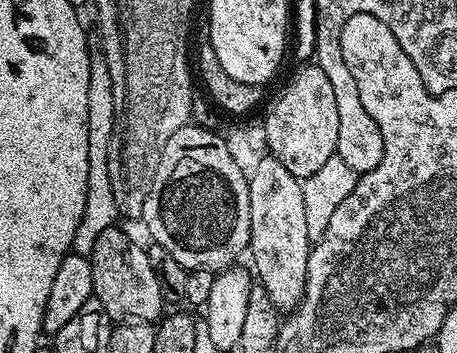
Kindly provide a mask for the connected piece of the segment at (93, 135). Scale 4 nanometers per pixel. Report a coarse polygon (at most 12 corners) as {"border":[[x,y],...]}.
{"border":[[103,58],[90,66],[86,210],[72,252],[91,257],[117,223],[108,143],[114,94]]}

